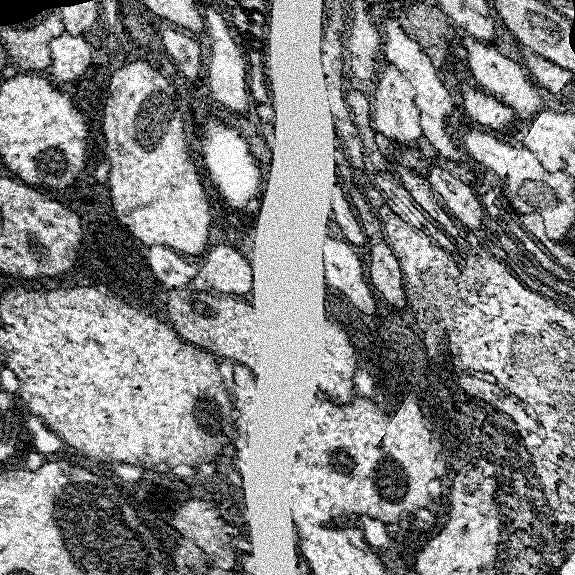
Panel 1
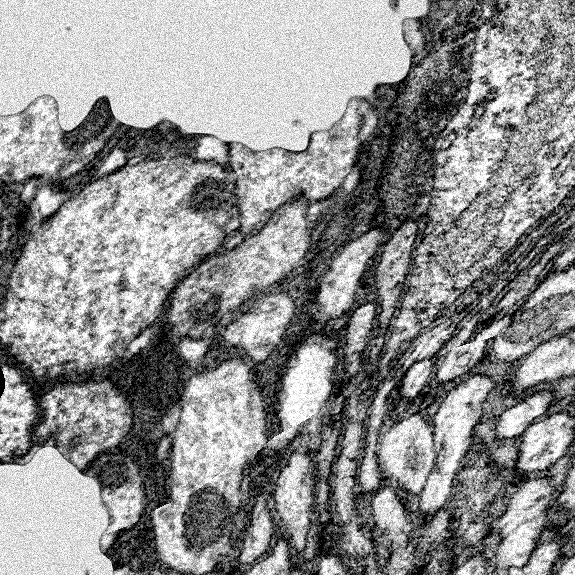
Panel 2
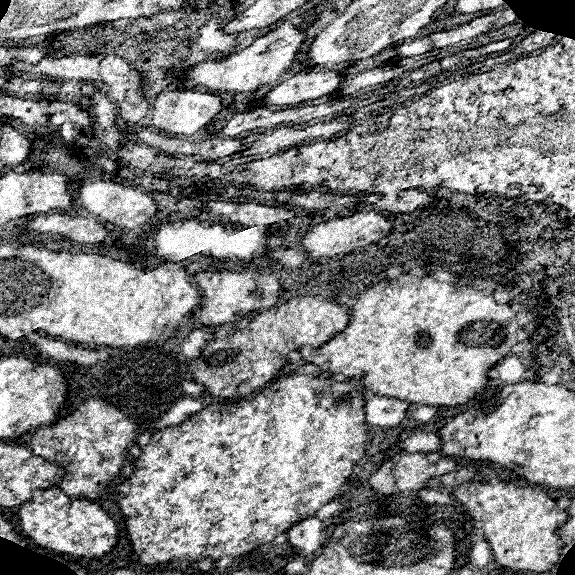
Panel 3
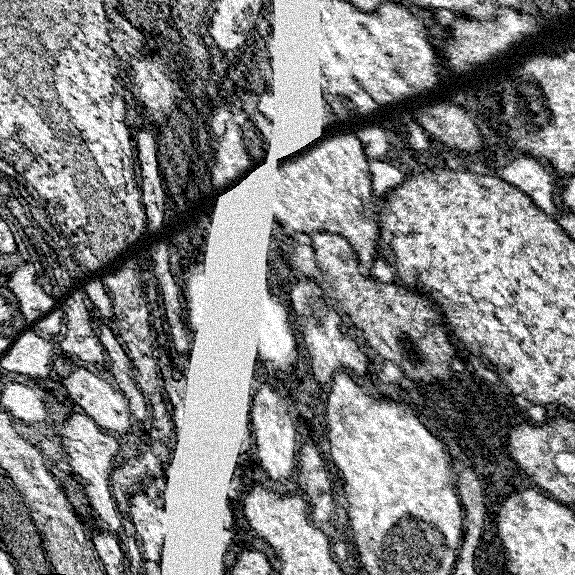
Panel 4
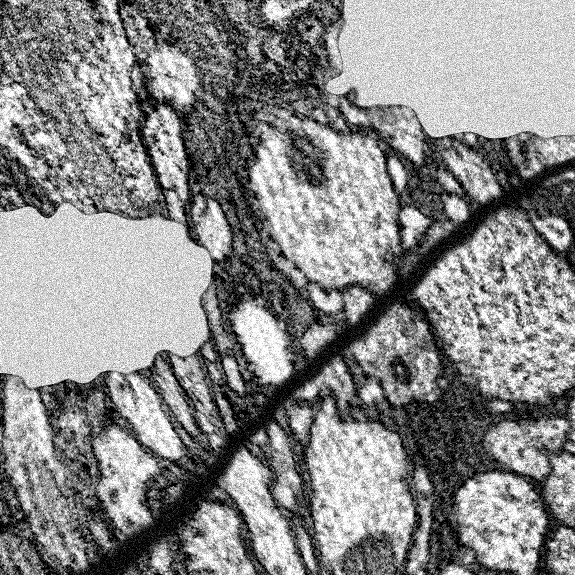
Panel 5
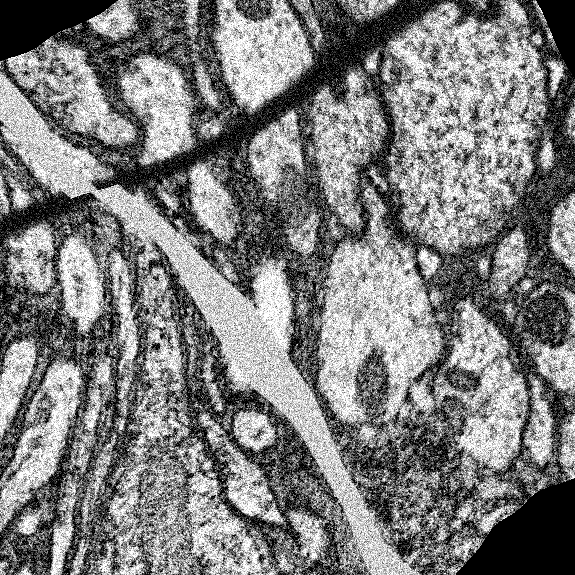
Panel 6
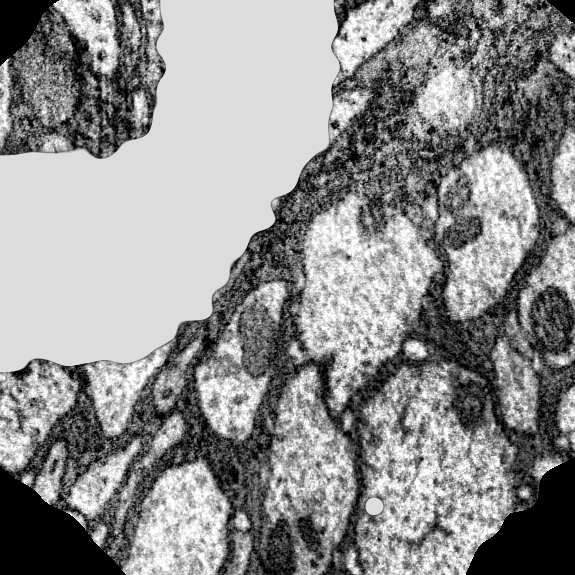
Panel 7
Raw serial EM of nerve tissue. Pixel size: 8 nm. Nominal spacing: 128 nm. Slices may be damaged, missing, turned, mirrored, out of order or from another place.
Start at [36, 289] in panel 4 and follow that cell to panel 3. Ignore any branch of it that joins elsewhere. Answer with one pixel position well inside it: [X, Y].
[307, 86]

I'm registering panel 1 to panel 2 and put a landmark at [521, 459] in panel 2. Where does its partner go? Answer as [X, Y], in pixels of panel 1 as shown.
[504, 82]

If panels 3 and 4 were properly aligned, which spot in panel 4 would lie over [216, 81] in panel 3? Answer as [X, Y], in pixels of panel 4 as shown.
[65, 394]

